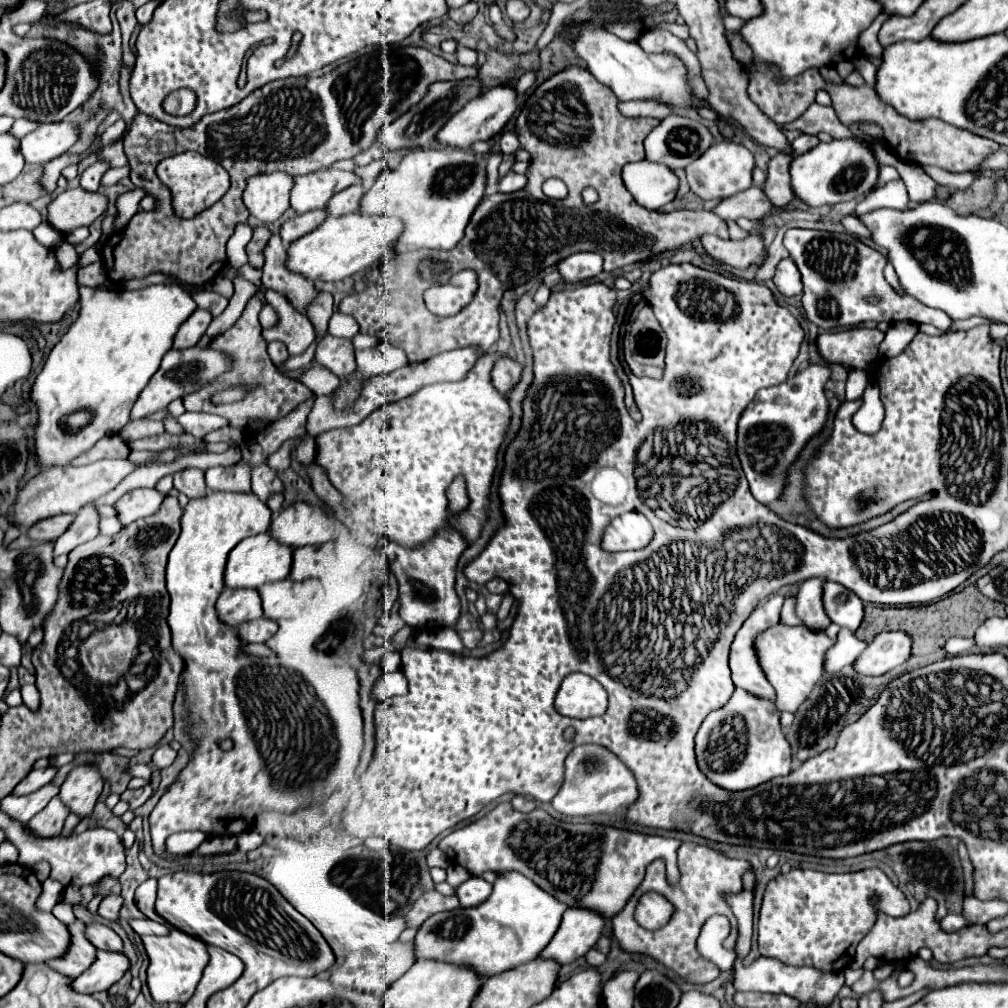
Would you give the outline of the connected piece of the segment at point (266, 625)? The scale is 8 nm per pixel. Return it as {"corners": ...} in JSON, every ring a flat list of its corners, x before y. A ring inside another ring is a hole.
{"corners":[[264,616,260,620,250,620,248,624,240,624,240,628,236,628,238,636,244,642,266,642,270,636,276,634,276,630,278,630,278,624]]}

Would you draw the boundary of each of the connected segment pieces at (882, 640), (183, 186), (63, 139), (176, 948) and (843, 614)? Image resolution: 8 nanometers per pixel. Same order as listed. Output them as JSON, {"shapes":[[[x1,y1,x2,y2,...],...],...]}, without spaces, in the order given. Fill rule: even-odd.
{"shapes":[[[882,632,868,644,854,666,864,676,882,676,904,664,910,654,912,638,906,632]],[[186,151,164,158,158,164,156,172,158,172,158,178,170,188,172,204,180,218,194,218,202,210,210,208,214,202,218,202,224,196,224,192,230,188,228,172,212,158,206,158,195,151]],[[52,122,40,124,34,132,20,140,20,150,28,164,46,164,60,154,68,152,78,140,80,128,74,122],[38,160,38,162,32,162]],[[172,930,168,936,144,936,142,942,150,958,148,988,150,988,152,1000,164,1002,164,1004,170,1004,170,1002,186,1004,192,998,194,988,202,978,202,970,210,960,204,942,180,930]],[[828,582,824,586,824,608,830,620,842,628,856,630,864,616,862,600,836,582]]]}

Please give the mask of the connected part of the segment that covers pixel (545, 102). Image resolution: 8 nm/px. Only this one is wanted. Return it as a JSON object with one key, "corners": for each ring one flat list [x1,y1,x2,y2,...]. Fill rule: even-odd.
{"corners":[[568,66,562,72,548,78,542,86,534,90,534,94,526,100,520,116,516,118,516,136,524,150,532,154,530,170,528,170,528,188,514,192,514,194,488,194,478,204,476,212,472,214,472,220,468,222,464,240,456,244,456,248,448,252,434,250,430,252,430,258,424,260,422,252,406,252,404,256,396,256,394,260,386,262,380,268,368,270,370,276,364,276,366,288,364,292,352,292,342,298,340,312,348,316,356,316,356,322,360,324,360,332,378,336,378,322,390,336,392,330,400,328,404,320,404,342,414,340,418,342,418,362,424,362,444,350,456,350,456,348,476,348,480,354,484,354,488,348,492,348,498,340,498,308,504,290,510,290,514,286,524,284,532,276,540,272,544,266,552,266,560,262,562,258,590,250,598,252,604,258,604,272,614,272,618,268,624,268,628,264,640,262,650,258,652,254,660,254,666,250,682,248,684,244,690,244,692,238,700,238,702,234,716,234,720,238,728,238,728,226,722,218,718,218,714,212,706,210,674,210,674,212,656,212,646,210,640,206,632,194,628,194,624,182,622,182,622,168,628,162,638,162,644,158,644,138,656,128,660,120,656,118,626,118,618,110,618,100,612,90,608,90,604,84,600,84,586,68,582,66],[588,128,588,134,582,136,578,146,566,146,576,144,576,130],[548,178,560,178,568,186,568,198,566,200,548,200,542,192,542,184],[586,186,594,186,600,194,600,202,594,206,584,206,580,192],[460,270,474,270,478,274,478,292,474,300,456,316,452,318,438,318,428,312,424,306,422,294,426,288,446,284,456,272]]}

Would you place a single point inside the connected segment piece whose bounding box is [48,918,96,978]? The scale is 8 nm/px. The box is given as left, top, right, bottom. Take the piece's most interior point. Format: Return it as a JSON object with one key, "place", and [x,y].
{"place":[82,954]}

